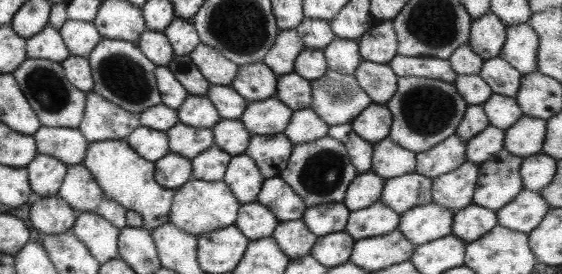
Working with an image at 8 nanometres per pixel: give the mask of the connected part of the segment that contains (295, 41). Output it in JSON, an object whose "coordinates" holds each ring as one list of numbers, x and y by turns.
{"coordinates":[[295,29,279,30,275,43,267,50,261,62,276,76,294,73,293,62,303,49,303,43]]}

